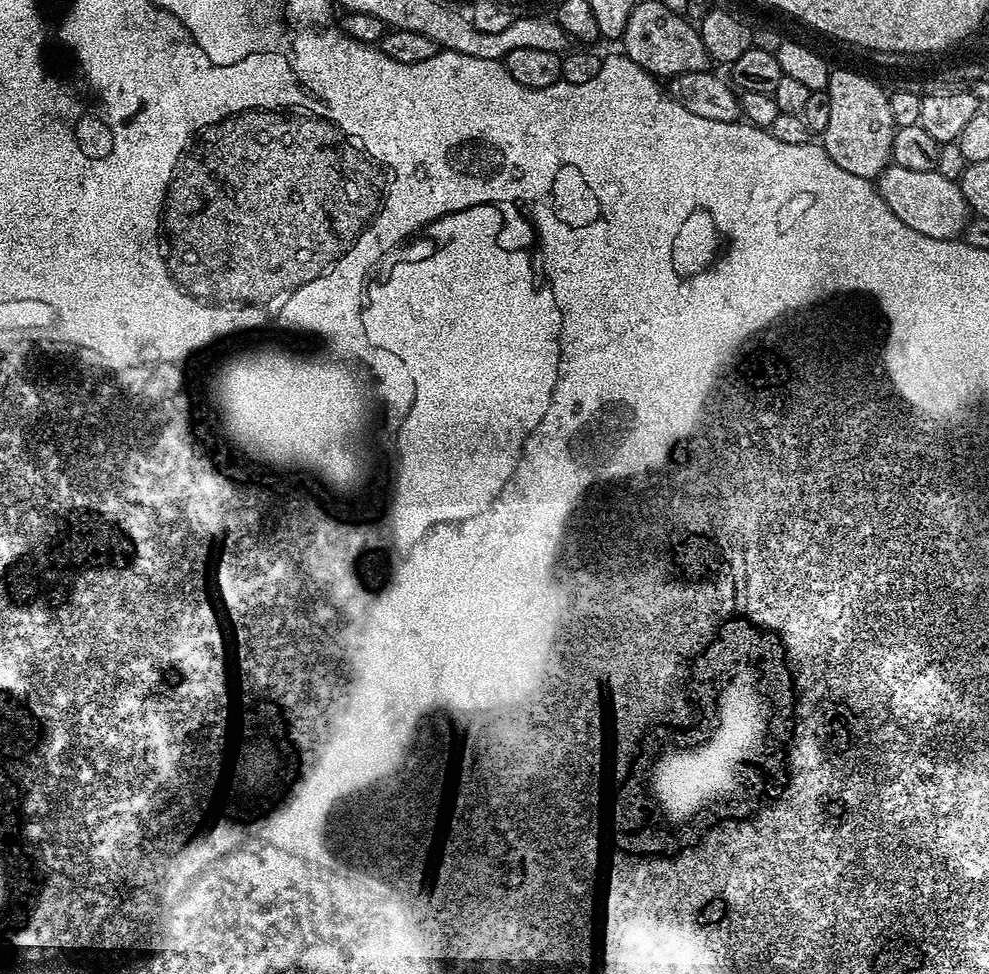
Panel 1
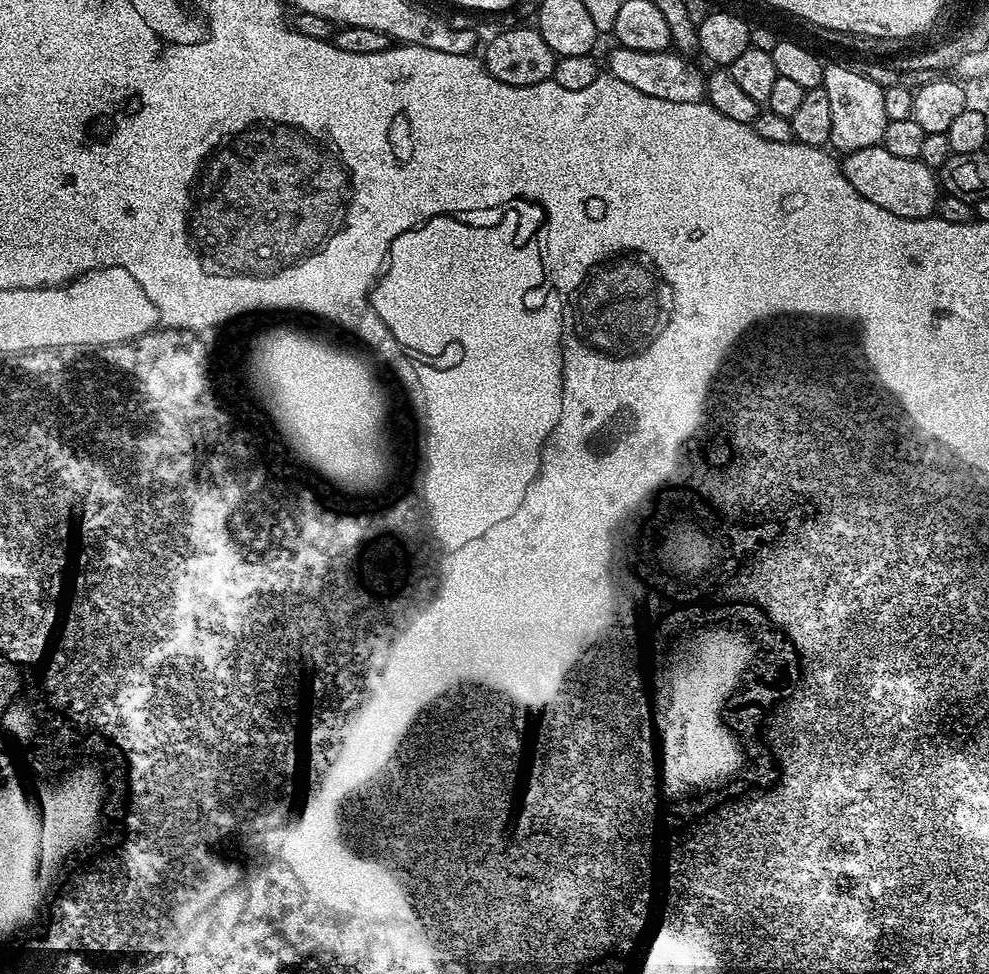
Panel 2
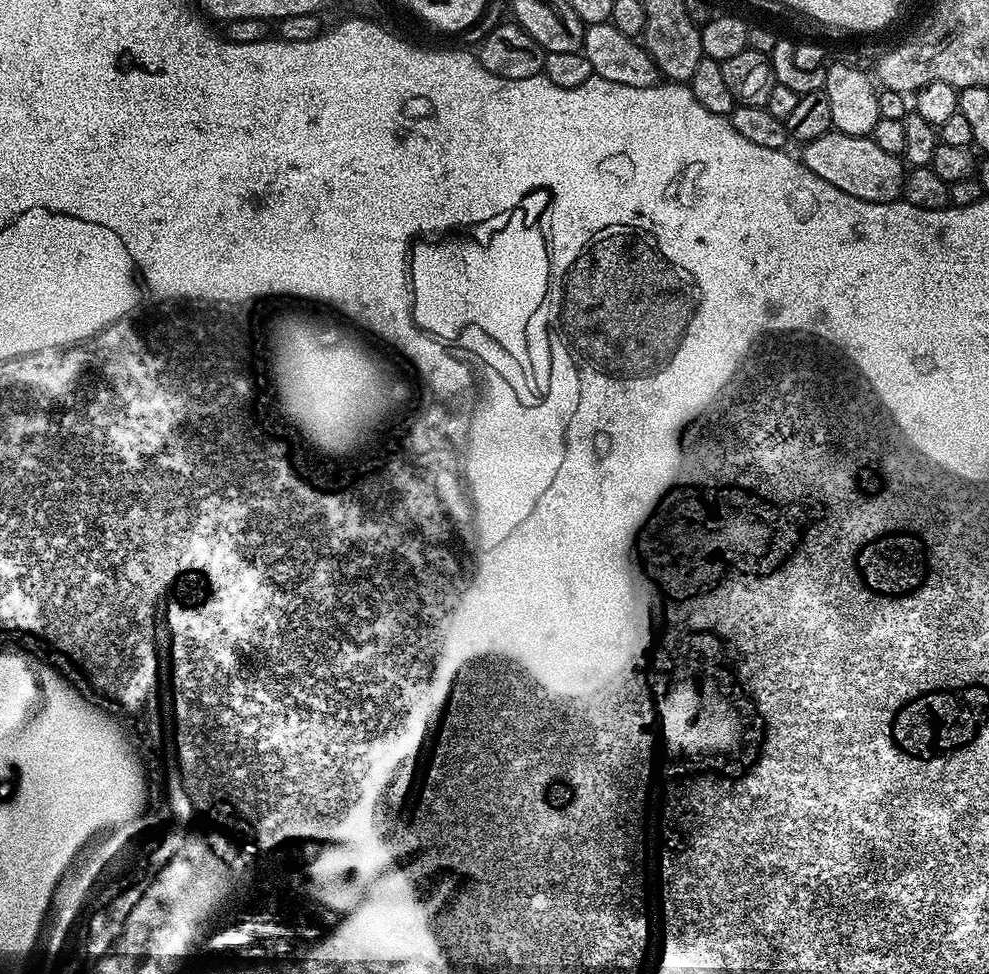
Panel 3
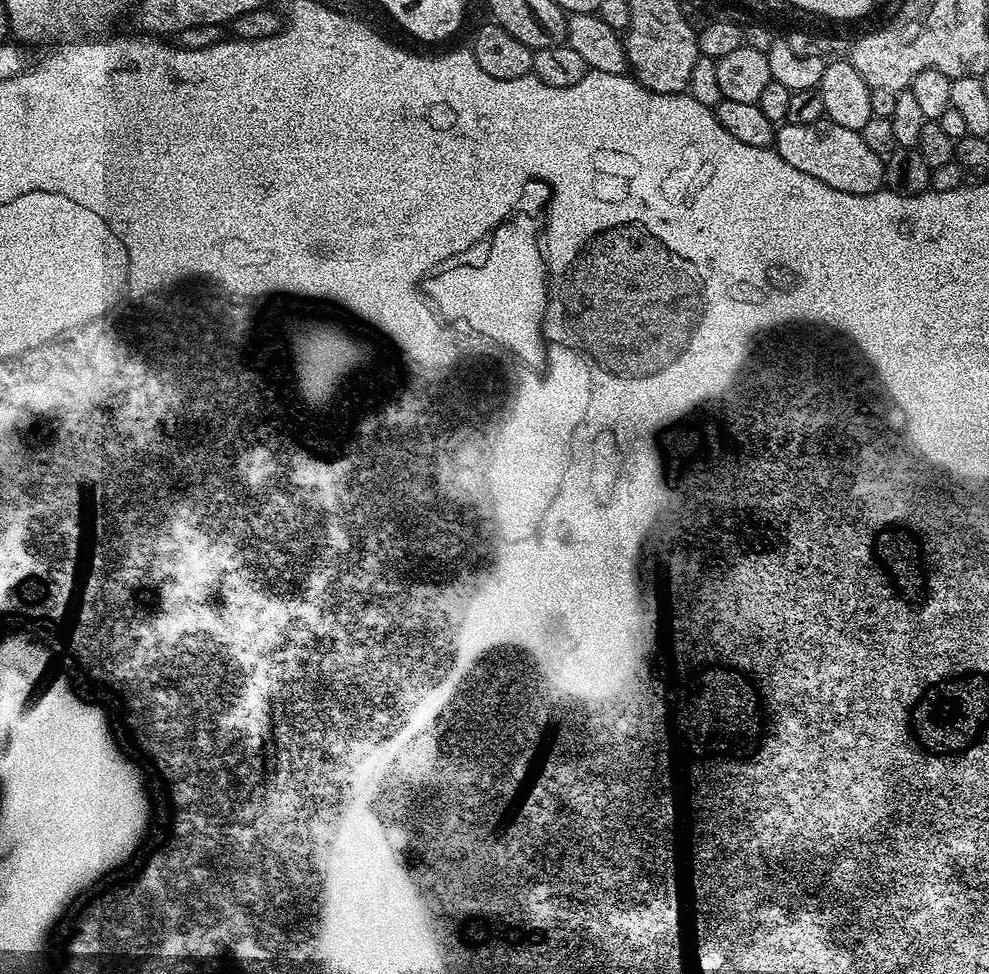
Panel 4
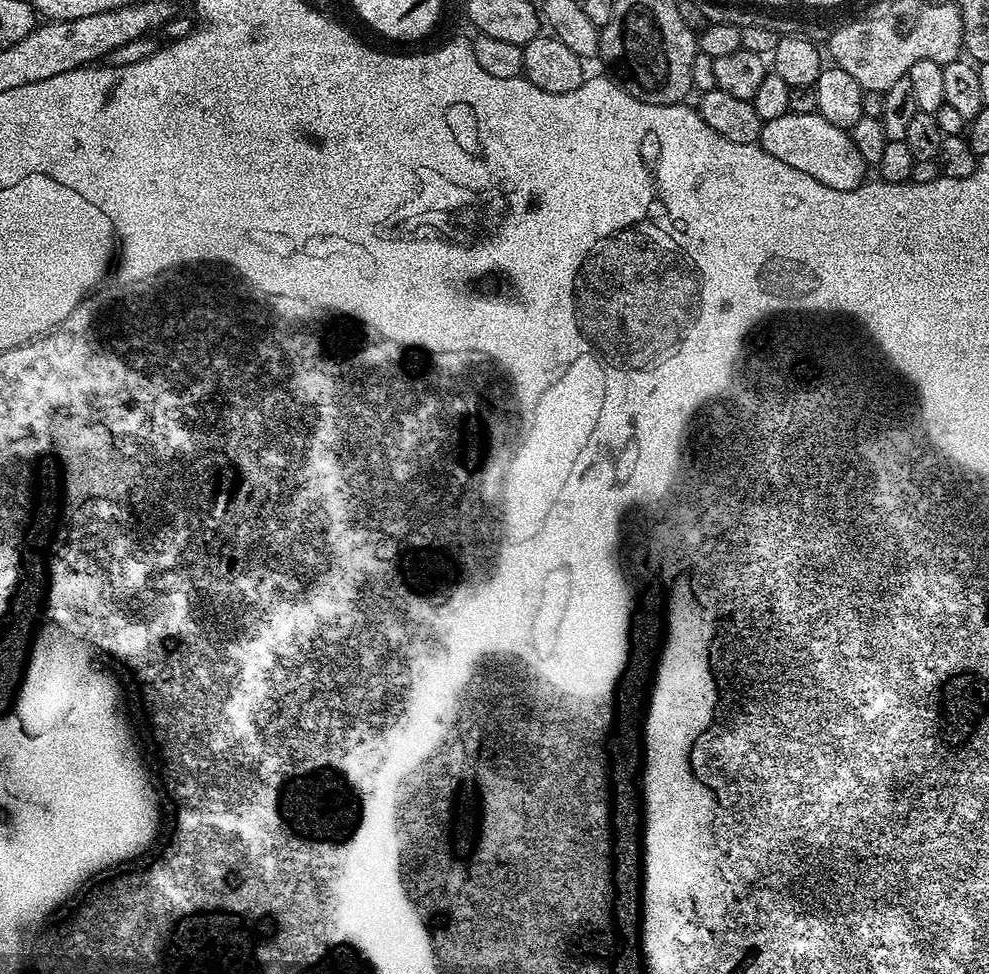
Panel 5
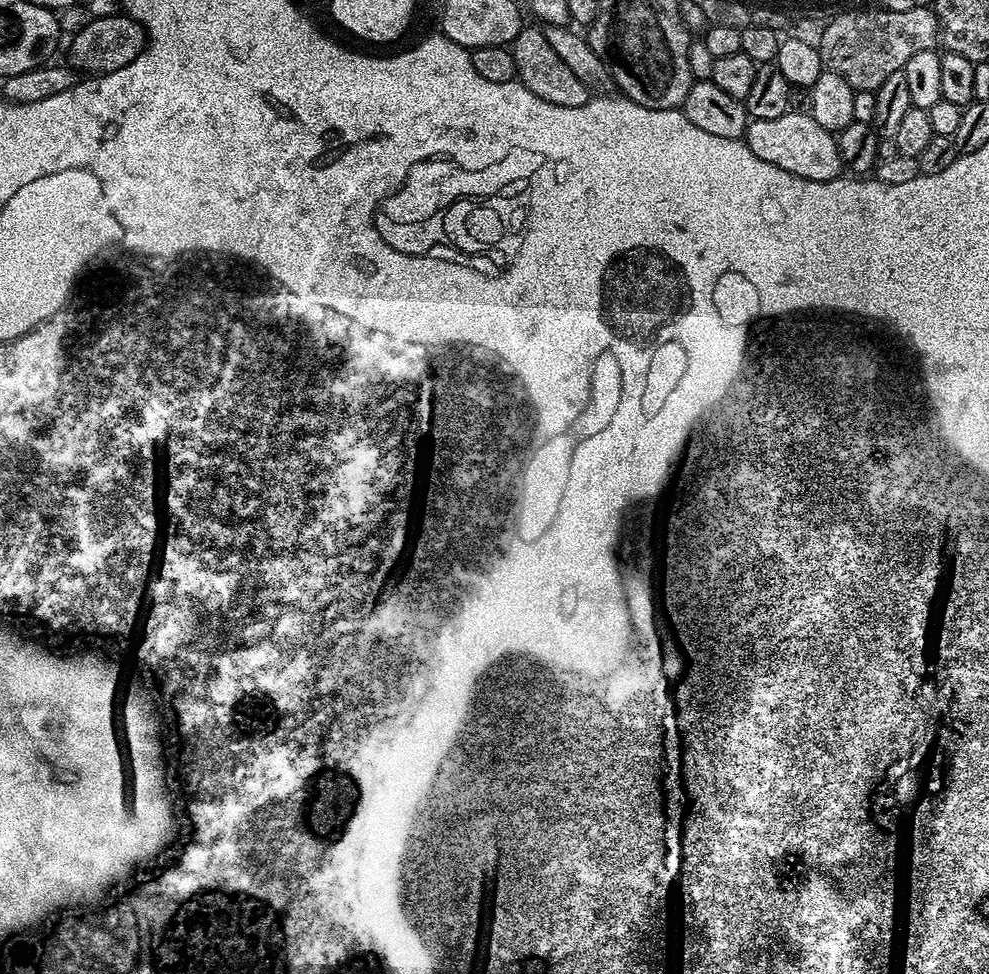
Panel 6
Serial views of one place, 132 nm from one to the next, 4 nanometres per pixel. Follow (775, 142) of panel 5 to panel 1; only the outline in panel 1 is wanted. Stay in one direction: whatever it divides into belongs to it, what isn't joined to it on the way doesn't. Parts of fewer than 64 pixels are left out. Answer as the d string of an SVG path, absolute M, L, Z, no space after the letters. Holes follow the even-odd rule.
M892 164L880 173L878 183L878 195L889 212L896 215L896 219L901 220L905 228L918 230L919 235L926 234L926 238L938 238L940 241L954 240L968 224L970 209L962 198L959 183L942 178L942 174L934 170L915 172Z

